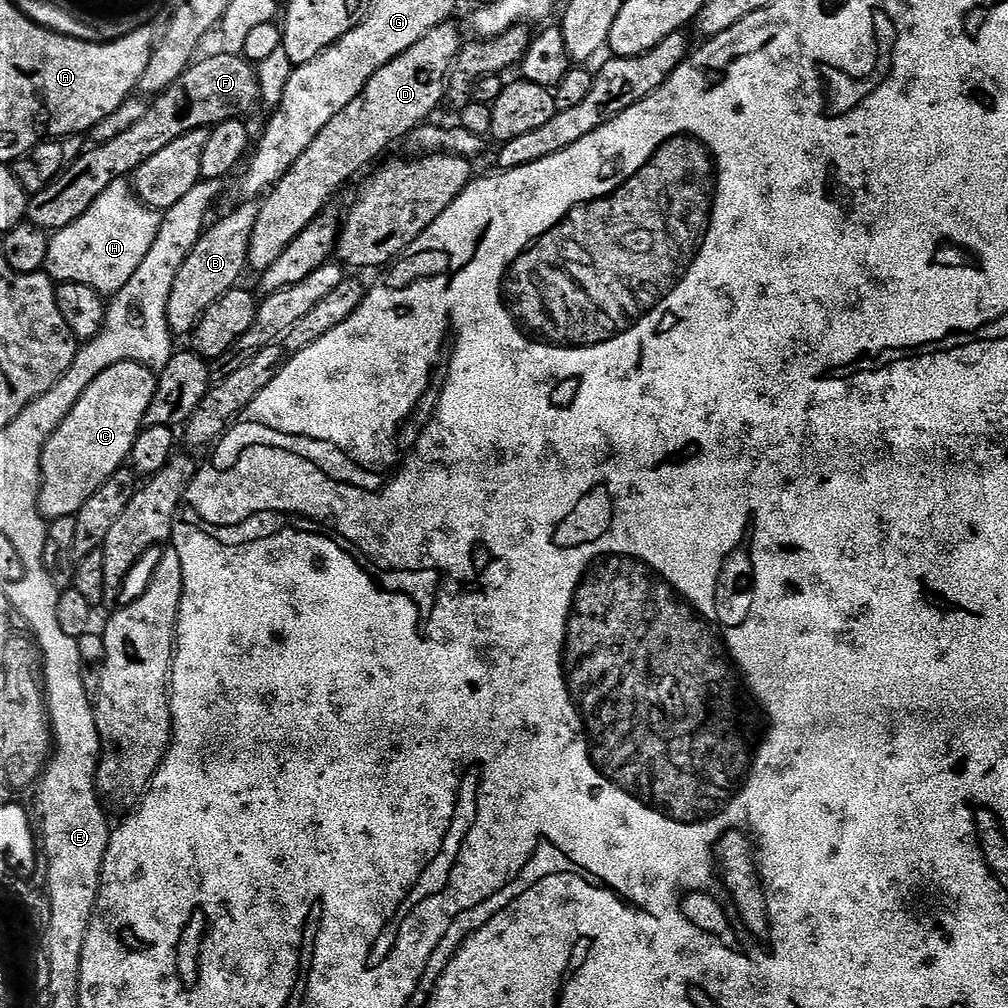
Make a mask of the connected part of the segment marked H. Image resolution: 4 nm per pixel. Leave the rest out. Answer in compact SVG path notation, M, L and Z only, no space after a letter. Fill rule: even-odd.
M127 179L115 180L85 215L51 235L44 270L55 283L86 285L103 296L113 296L130 282L160 226L161 213L142 204Z

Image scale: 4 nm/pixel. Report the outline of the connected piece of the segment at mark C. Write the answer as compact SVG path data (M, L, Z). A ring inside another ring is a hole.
M127 360L102 370L102 374L86 386L74 410L66 414L42 450L40 513L45 521L75 516L82 502L86 502L110 474L129 463L136 436L145 427L144 419L150 408L150 398L154 398L156 377L153 369Z

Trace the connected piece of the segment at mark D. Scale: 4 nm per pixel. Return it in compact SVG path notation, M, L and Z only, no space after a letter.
M449 22L434 26L434 30L414 42L410 50L382 66L382 70L370 78L364 93L354 98L342 114L322 126L318 138L306 146L306 154L302 154L276 187L263 197L248 251L248 268L254 270L253 273L265 272L282 255L282 250L333 203L332 195L347 180L354 179L367 164L375 165L391 144L398 143L403 136L405 139L431 117L428 115L439 104L445 103L448 75L462 47L460 32L454 25Z

